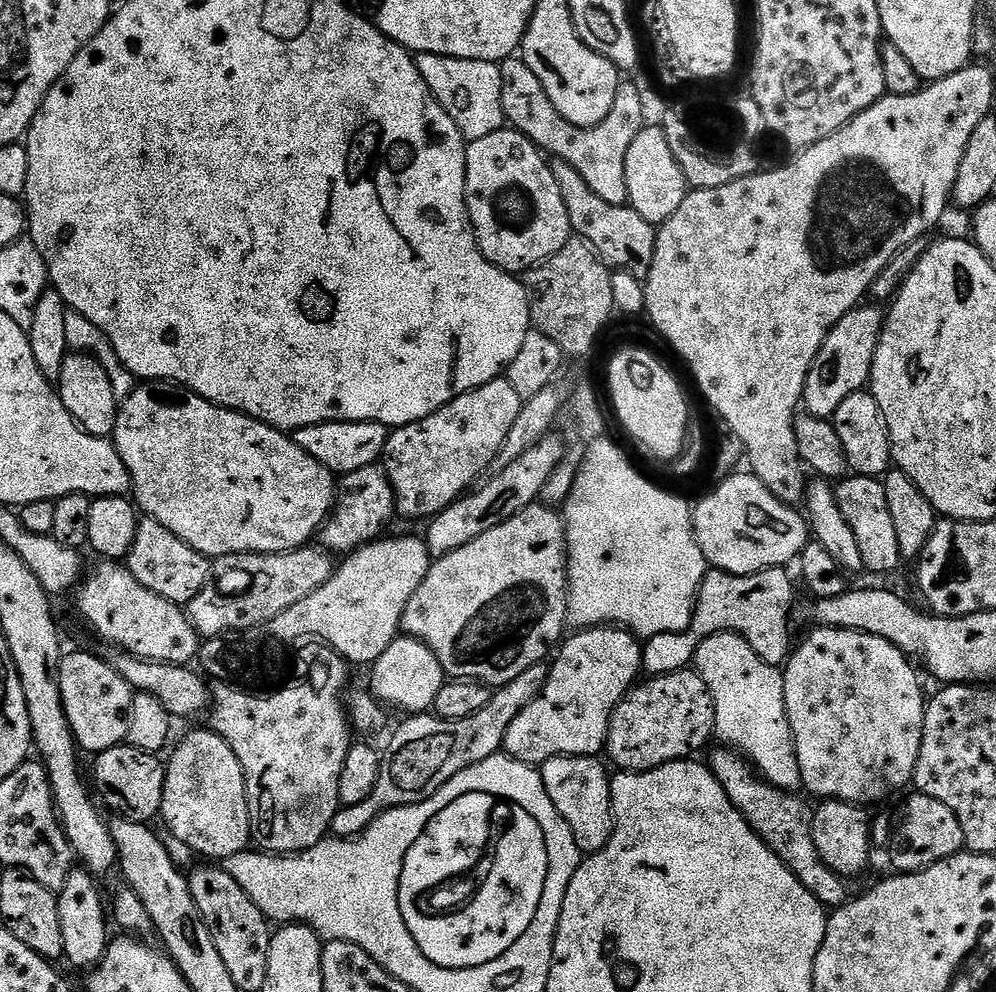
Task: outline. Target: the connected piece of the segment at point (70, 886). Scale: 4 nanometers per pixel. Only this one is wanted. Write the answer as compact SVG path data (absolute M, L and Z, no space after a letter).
M83 866L73 867L64 885L58 890L58 922L62 922L62 942L65 961L69 960L76 968L91 970L100 963L108 949L110 935L110 912L104 909L104 900L100 897L101 881Z

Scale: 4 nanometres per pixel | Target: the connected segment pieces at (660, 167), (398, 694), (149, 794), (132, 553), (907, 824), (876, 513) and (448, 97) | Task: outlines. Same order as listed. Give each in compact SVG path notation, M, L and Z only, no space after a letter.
M646 126L634 138L630 150L626 154L626 186L628 187L628 204L646 222L654 225L662 225L682 206L684 199L688 197L688 180L684 177L675 158L674 150L670 148L670 142L663 127Z
M407 634L397 636L394 642L390 642L390 646L386 646L386 650L382 650L376 663L371 665L370 672L372 672L372 685L370 685L372 695L389 709L401 708L404 714L427 713L436 703L438 690L442 690L446 682L444 671L434 650Z
M125 742L99 753L96 760L96 784L100 792L129 820L152 822L160 816L164 793L165 765L154 752L134 748Z
M144 518L141 519L138 526L138 534L134 536L134 546L130 546L128 551L126 566L130 570L130 574L134 574L134 578L138 578L138 582L142 586L146 586L146 590L154 590L154 594L158 594L170 602L187 606L194 598L198 598L198 594L202 594L204 587L212 580L213 561L209 557L203 556L198 550L194 550L194 546L182 542L182 538L178 538L178 534L166 530L166 526L162 526L162 522Z
M912 794L904 808L904 817L901 818L900 825L896 824L891 833L888 850L888 856L896 867L893 869L897 873L920 872L923 868L934 866L965 851L962 826L958 826L954 810L950 810L950 806L943 804L938 798Z
M849 474L835 485L836 501L846 522L850 522L850 530L854 530L854 539L858 542L858 550L862 554L865 569L872 572L892 572L902 564L902 553L898 546L898 530L894 530L894 518L890 518L890 502L886 502L886 490L883 483L875 476L858 476Z
M423 54L417 55L415 61L418 70L426 78L426 84L432 88L432 93L438 97L440 104L450 114L450 118L456 120L456 125L461 128L465 137L475 138L494 134L496 129L505 127L504 95L499 63Z

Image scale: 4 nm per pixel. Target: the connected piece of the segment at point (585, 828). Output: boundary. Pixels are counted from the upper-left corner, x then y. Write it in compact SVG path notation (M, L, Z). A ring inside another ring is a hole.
M559 756L550 758L539 769L540 777L546 786L546 794L550 794L550 802L554 802L558 814L562 814L562 818L570 826L570 830L574 834L574 842L584 854L602 850L602 846L606 846L606 842L610 842L616 829L616 815L612 809L610 772L607 772L598 761L596 756Z

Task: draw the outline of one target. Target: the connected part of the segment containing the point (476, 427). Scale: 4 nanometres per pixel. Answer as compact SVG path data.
M507 378L491 380L486 386L478 386L454 398L434 414L395 429L389 435L388 445L384 448L382 467L396 494L397 513L401 517L409 516L412 520L420 520L423 516L431 518L465 495L485 475L483 472L487 473L491 469L494 458L506 442L506 434L510 434L514 422L518 422L521 403L518 390L510 386Z

